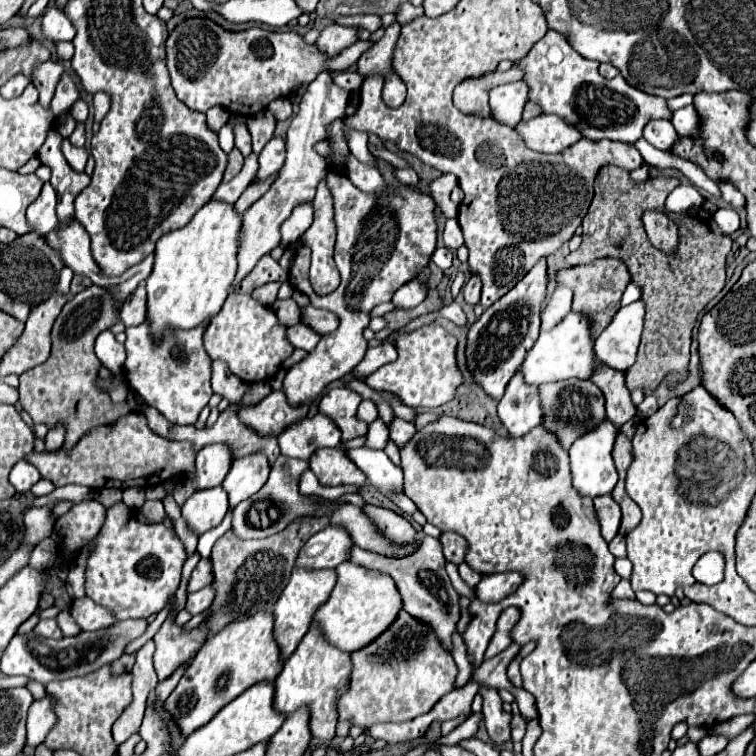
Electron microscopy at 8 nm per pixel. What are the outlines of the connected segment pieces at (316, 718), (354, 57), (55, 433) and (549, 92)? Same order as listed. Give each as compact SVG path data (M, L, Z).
M313 628L305 634L299 648L285 660L283 670L275 680L273 708L281 714L293 714L299 708L307 708L311 714L309 718L311 736L327 742L335 736L337 700L347 690L349 674L351 674L349 654L327 644L317 632L317 628Z
M359 40L359 42L351 44L349 48L345 48L339 56L335 56L335 70L341 72L341 70L347 70L349 66L353 66L353 64L359 60L359 56L361 56L365 50L369 50L371 46L373 46L371 40Z
M53 426L53 428L47 432L47 436L45 436L45 448L47 448L49 452L61 448L63 438L65 438L65 428L63 428L63 426Z
M547 30L547 34L537 44L533 44L529 54L525 54L525 58L517 60L513 66L523 70L523 80L529 86L529 102L535 102L537 106L541 106L543 114L555 114L555 116L563 118L589 140L609 138L609 140L633 144L635 140L641 138L641 130L649 120L671 118L671 112L667 110L667 102L663 98L645 94L645 92L637 90L635 86L629 86L629 82L625 82L625 78L621 78L621 76L617 76L613 80L603 78L597 70L599 62L585 60L581 54L577 54L569 46L565 34L557 34L557 30Z

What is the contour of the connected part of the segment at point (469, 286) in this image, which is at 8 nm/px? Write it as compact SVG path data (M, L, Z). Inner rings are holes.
M471 274L471 278L463 286L463 294L465 294L465 300L469 304L477 304L479 302L479 296L481 296L481 278L477 274Z

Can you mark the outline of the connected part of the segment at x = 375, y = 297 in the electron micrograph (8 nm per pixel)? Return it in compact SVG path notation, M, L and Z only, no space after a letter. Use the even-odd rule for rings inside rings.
M329 172L327 174L327 186L333 194L333 208L335 208L335 224L336 224L336 243L334 248L334 261L341 272L341 284L335 292L327 294L327 296L319 296L313 292L311 282L309 282L309 262L311 262L311 250L301 246L297 250L297 256L293 260L293 266L289 270L289 280L291 284L301 290L303 294L307 294L311 298L311 304L323 310L329 310L333 314L339 316L341 326L333 332L333 334L325 334L321 338L321 342L317 344L317 348L313 352L309 352L307 358L303 358L299 364L295 364L285 380L283 380L283 392L289 398L289 404L299 406L299 404L307 404L313 402L321 396L321 392L333 382L343 378L347 372L351 372L365 356L367 350L367 340L363 338L363 328L367 328L369 324L369 310L375 308L381 302L389 302L393 292L397 290L397 286L403 286L405 282L409 282L409 278L413 278L413 274L427 266L435 246L437 246L437 224L433 218L433 198L427 194L419 194L411 188L389 188L381 194L365 194L361 192L357 186L353 186L349 182L349 178L339 178L339 174Z

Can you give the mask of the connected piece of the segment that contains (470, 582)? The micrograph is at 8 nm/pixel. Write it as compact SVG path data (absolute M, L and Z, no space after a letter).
M467 562L459 564L459 574L461 574L461 578L465 580L465 584L467 584L467 586L471 586L471 588L481 580L481 574L479 574L479 572L475 572Z

